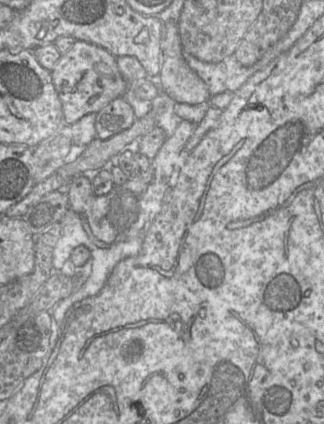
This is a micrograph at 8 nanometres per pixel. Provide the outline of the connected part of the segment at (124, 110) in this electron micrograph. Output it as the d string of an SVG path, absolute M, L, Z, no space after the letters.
M123 97L115 98L96 113L96 138L109 139L131 127L135 120L132 106Z

